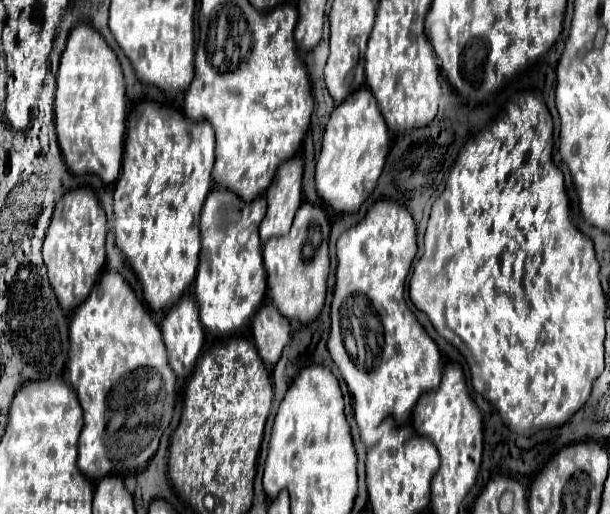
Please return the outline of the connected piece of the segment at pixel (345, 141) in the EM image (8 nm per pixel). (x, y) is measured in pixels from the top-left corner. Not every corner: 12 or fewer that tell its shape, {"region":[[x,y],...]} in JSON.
{"region":[[364,85],[334,105],[318,195],[354,213],[376,187],[390,135]]}

